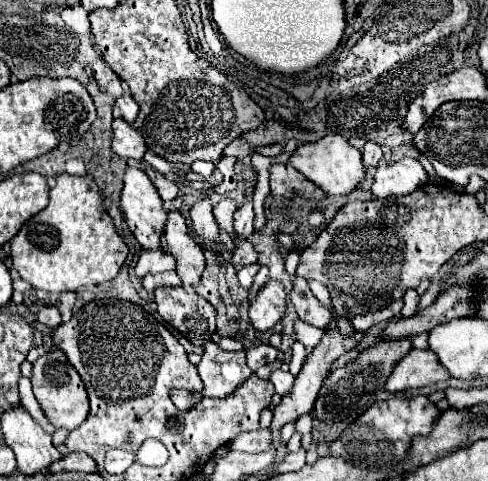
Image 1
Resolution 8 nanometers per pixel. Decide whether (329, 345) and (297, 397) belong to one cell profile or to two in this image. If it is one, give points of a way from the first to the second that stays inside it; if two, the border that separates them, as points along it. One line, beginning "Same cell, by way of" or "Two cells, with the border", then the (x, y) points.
Same cell, by way of (311, 370)

